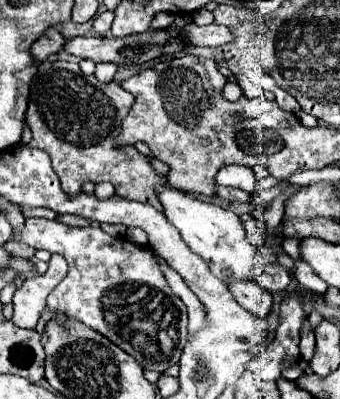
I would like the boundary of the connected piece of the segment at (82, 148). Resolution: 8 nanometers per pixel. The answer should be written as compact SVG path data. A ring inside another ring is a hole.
M66 60L42 62L30 84L30 104L28 104L28 112L26 112L26 124L30 126L34 136L28 142L28 146L44 150L50 156L52 166L62 182L62 188L70 196L76 196L84 182L94 182L94 184L110 182L116 188L116 194L120 194L128 200L152 204L156 210L162 212L162 204L156 196L156 186L160 186L160 184L168 186L166 176L156 174L156 170L152 168L148 158L142 156L134 146L126 146L120 150L112 148L112 140L114 140L116 132L120 132L120 124L122 124L124 116L130 112L132 104L134 104L134 96L130 92L126 92L122 86L118 86L116 82L102 84L94 76L84 76L80 72L78 64L74 64L74 62L66 62Z

